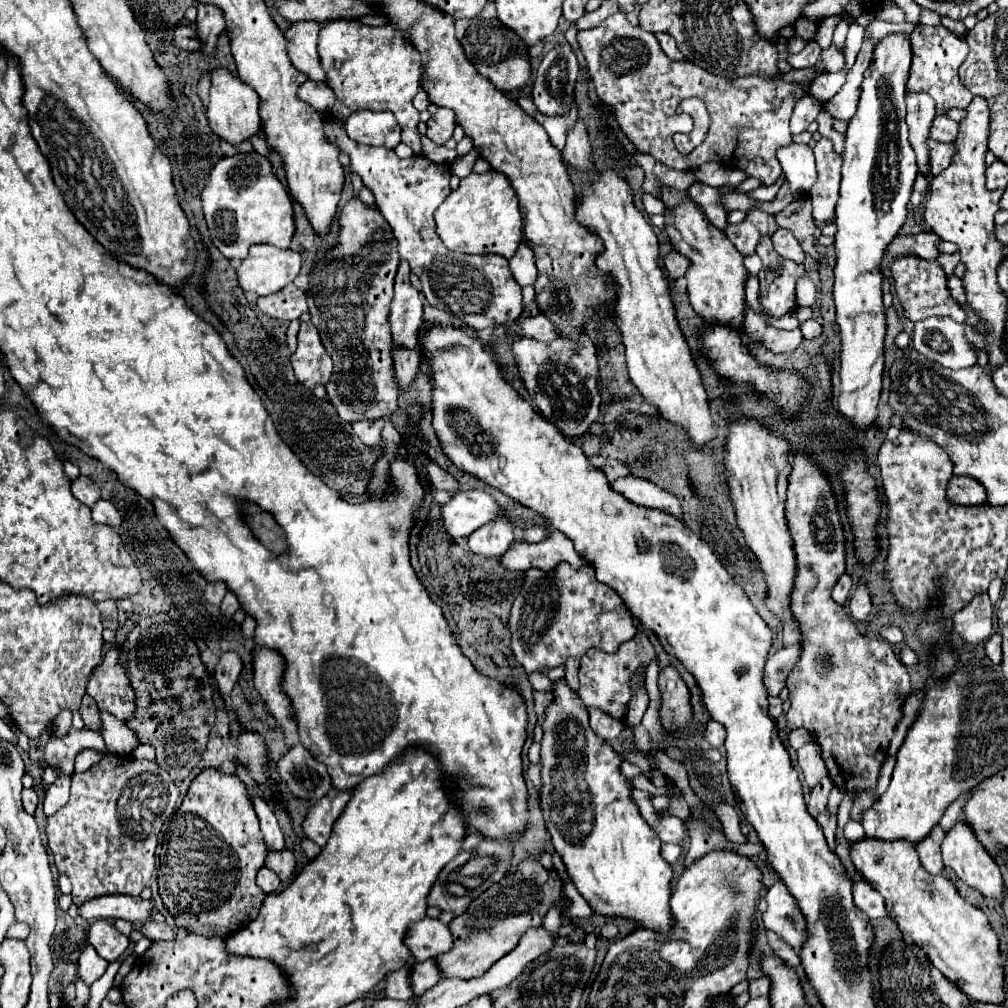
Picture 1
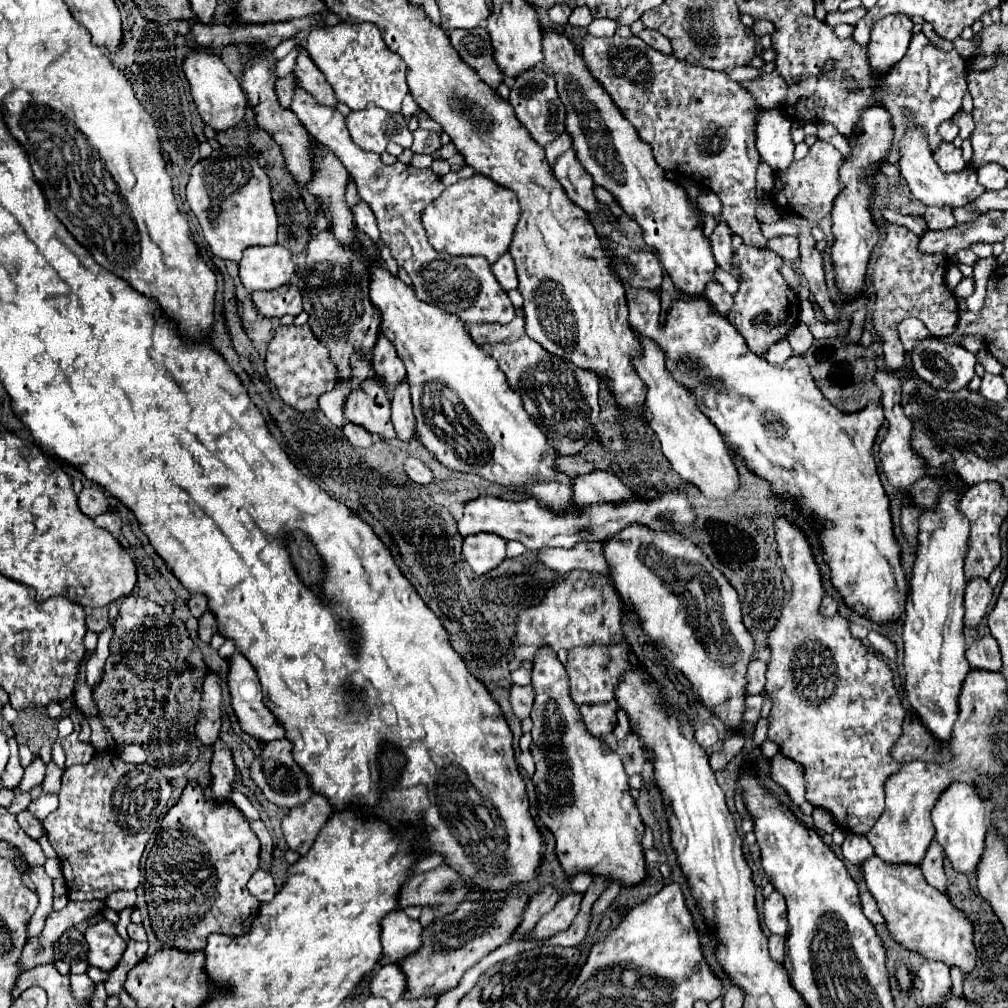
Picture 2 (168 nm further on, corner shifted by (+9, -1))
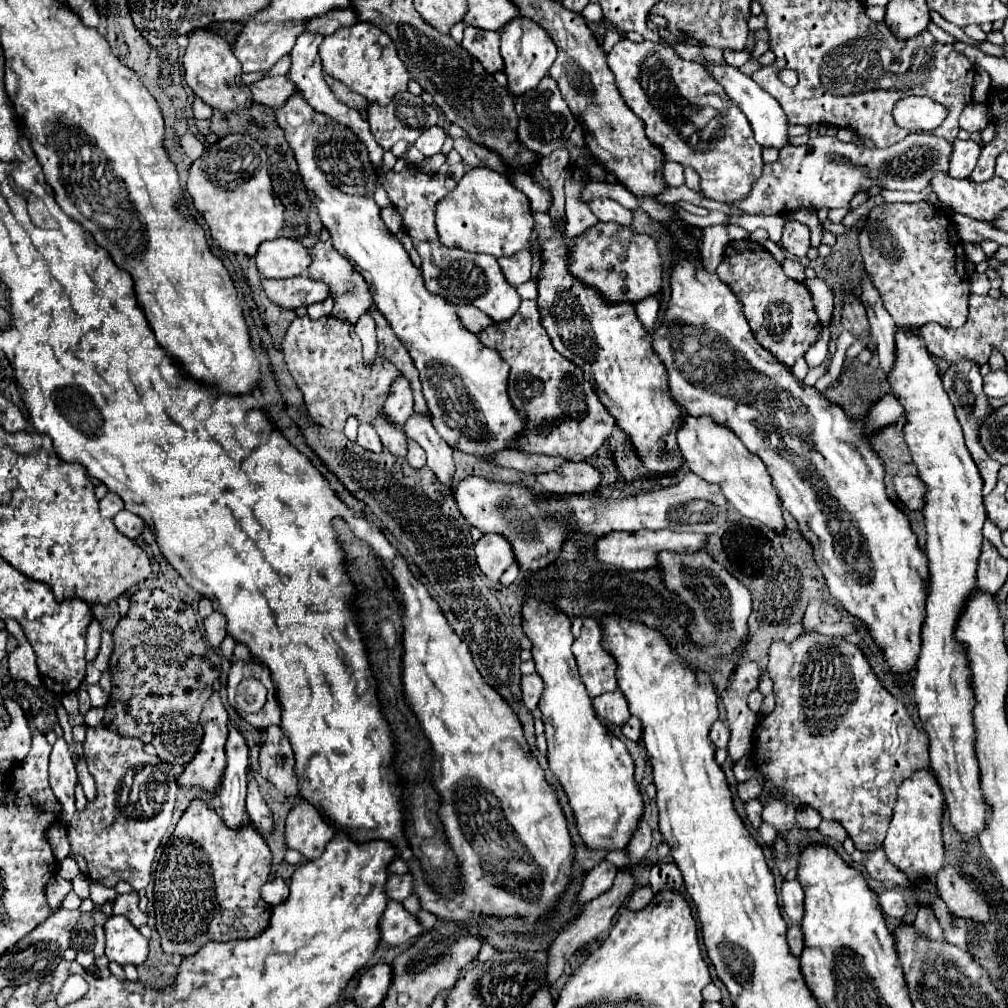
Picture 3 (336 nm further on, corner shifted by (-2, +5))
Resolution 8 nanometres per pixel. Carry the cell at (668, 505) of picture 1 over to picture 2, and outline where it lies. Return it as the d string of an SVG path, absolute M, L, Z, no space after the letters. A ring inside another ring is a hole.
M593 470L573 478L573 498L575 504L595 504L599 500L625 500L631 490L613 474Z

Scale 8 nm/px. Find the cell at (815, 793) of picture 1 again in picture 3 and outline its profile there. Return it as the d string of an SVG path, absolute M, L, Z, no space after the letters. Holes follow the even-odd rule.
M800 806L796 810L796 822L806 828L806 830L812 830L812 828L818 828L820 822L822 822L822 816L818 810L810 808L810 806Z

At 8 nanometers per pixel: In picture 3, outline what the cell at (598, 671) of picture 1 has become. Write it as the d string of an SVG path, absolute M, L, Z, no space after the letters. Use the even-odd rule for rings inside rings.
M584 618L582 634L572 644L580 678L590 698L616 690L616 660L602 646L602 624L596 618Z

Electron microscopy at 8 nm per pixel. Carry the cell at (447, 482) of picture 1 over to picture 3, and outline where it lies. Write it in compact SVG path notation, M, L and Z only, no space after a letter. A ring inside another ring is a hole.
M414 440L408 442L406 460L408 460L408 464L410 464L412 468L422 468L422 466L426 466L426 454L424 454L424 450L422 450Z

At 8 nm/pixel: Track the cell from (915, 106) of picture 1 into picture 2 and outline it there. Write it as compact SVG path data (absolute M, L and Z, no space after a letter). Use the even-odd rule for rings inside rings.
M913 128L907 130L903 140L901 140L901 160L899 160L899 170L901 176L907 180L911 194L921 200L925 206L947 206L947 208L959 208L965 206L969 202L973 202L975 198L979 198L985 188L977 182L977 174L971 172L969 168L965 168L959 174L947 174L941 172L939 166L935 164L931 150L927 148L927 142L923 140L923 130L921 128Z

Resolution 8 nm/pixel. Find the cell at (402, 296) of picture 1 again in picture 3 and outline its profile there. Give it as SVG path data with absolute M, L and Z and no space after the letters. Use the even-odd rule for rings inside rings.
M400 374L392 386L390 386L390 394L388 400L382 408L382 412L396 424L396 426L404 426L406 418L412 414L412 388L410 382L404 374Z

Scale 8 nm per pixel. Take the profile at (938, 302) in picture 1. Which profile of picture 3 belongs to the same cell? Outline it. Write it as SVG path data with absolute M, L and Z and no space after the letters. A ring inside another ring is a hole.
M926 202L916 204L886 204L874 208L868 216L868 222L860 234L860 252L864 258L864 268L880 292L884 308L890 312L898 328L918 330L926 322L936 322L944 328L960 328L968 316L968 296L970 280L966 274L966 256L964 246L958 240L958 246L950 244L954 240L956 228L950 218L946 218L942 208L934 208Z

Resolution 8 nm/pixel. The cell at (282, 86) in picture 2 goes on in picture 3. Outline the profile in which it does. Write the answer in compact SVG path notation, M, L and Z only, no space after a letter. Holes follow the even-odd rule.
M264 76L260 82L250 84L254 102L266 104L270 108L278 108L286 104L286 100L294 94L296 86L286 76Z

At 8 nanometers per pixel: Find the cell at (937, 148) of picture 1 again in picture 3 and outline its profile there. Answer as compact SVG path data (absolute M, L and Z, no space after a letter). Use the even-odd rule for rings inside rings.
M956 140L954 150L950 154L950 176L952 178L966 178L976 166L980 154L980 144L974 140Z

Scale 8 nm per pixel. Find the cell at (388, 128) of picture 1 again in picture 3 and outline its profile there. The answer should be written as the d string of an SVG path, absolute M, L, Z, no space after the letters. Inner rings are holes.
M402 92L402 94L396 94L388 106L368 104L368 122L370 122L370 130L376 138L376 142L384 150L390 150L398 140L406 140L412 144L424 130L434 126L438 122L438 110L434 106L426 104L420 96Z

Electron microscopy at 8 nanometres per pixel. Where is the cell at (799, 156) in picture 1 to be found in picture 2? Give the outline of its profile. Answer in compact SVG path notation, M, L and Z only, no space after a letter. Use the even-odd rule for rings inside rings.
M759 108L755 118L755 146L763 162L781 172L793 160L793 140L789 134L791 118L781 108Z

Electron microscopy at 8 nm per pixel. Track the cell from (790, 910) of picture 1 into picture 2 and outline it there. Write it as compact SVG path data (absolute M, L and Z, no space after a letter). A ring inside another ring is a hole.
M773 890L771 896L767 896L765 906L763 906L763 920L767 924L767 928L773 934L785 936L789 926L787 926L787 906L785 906L785 898Z

